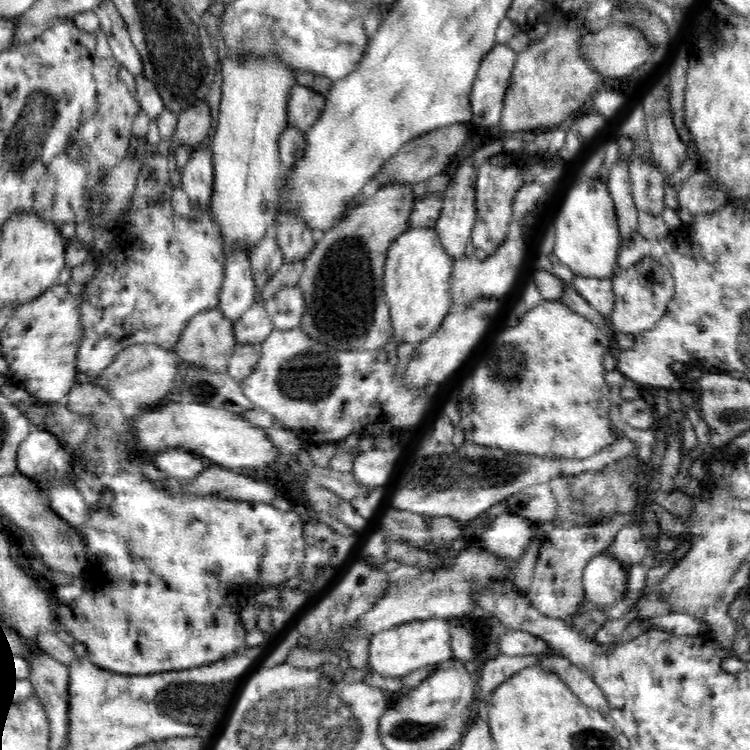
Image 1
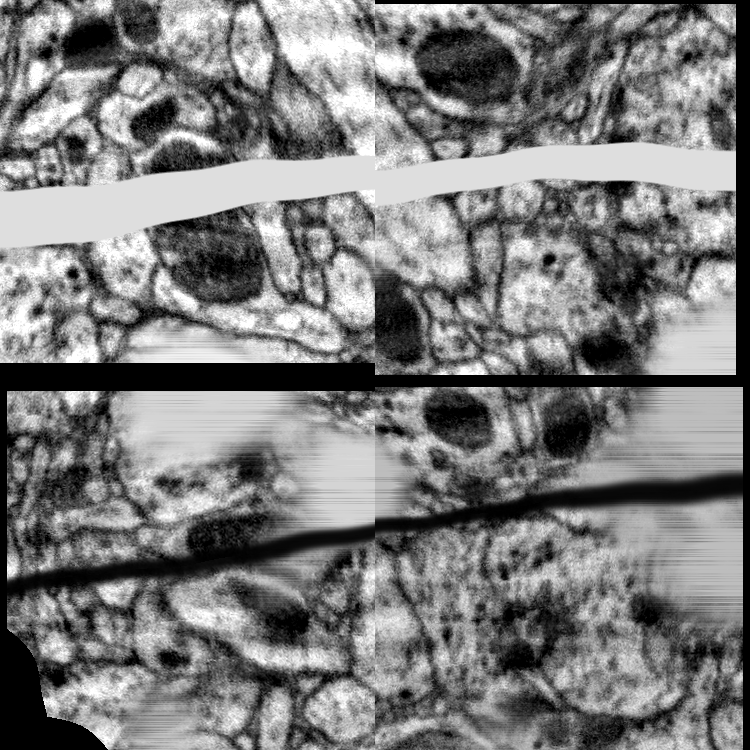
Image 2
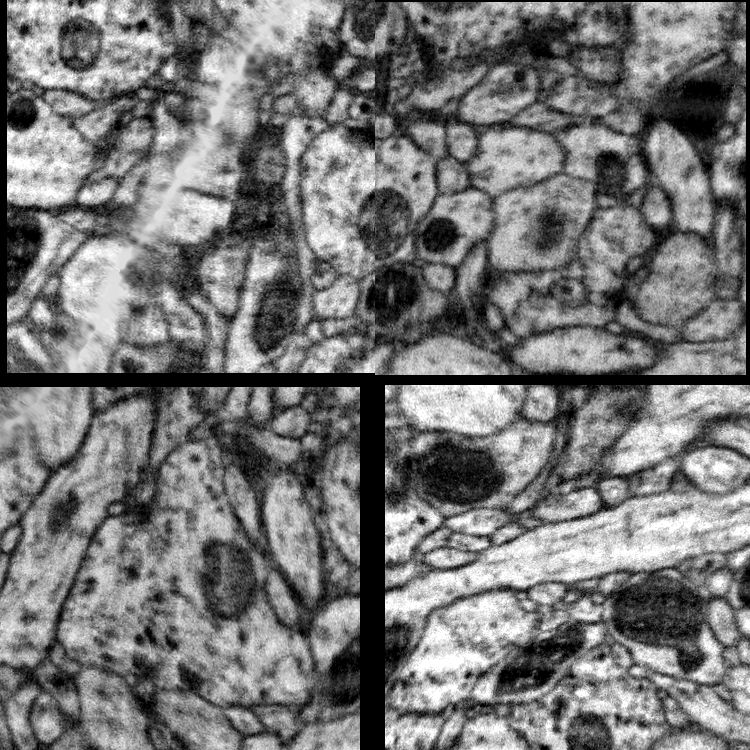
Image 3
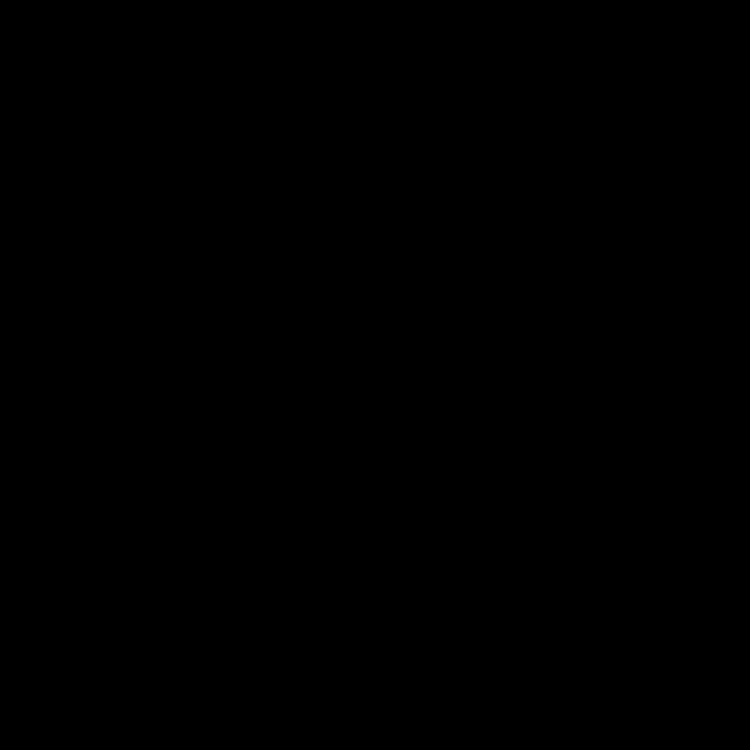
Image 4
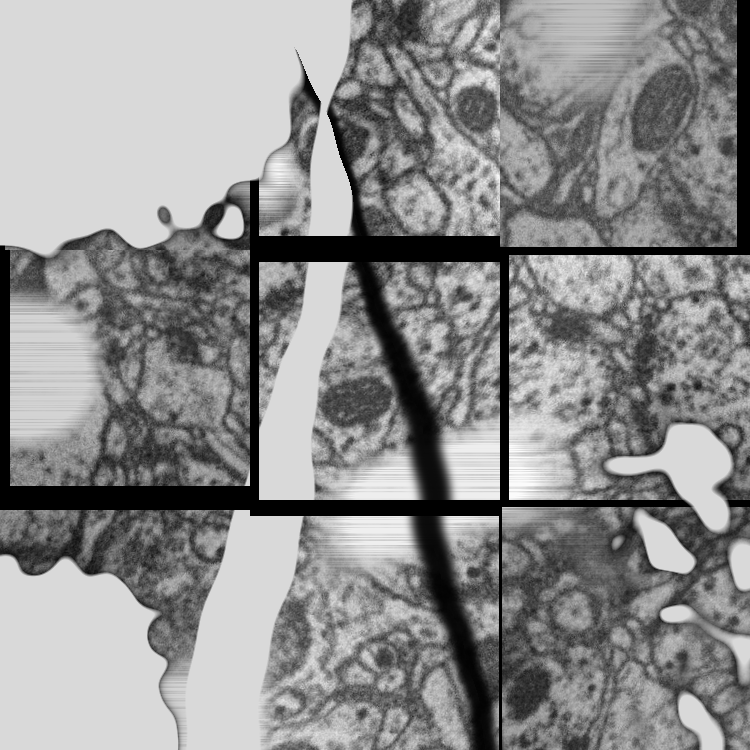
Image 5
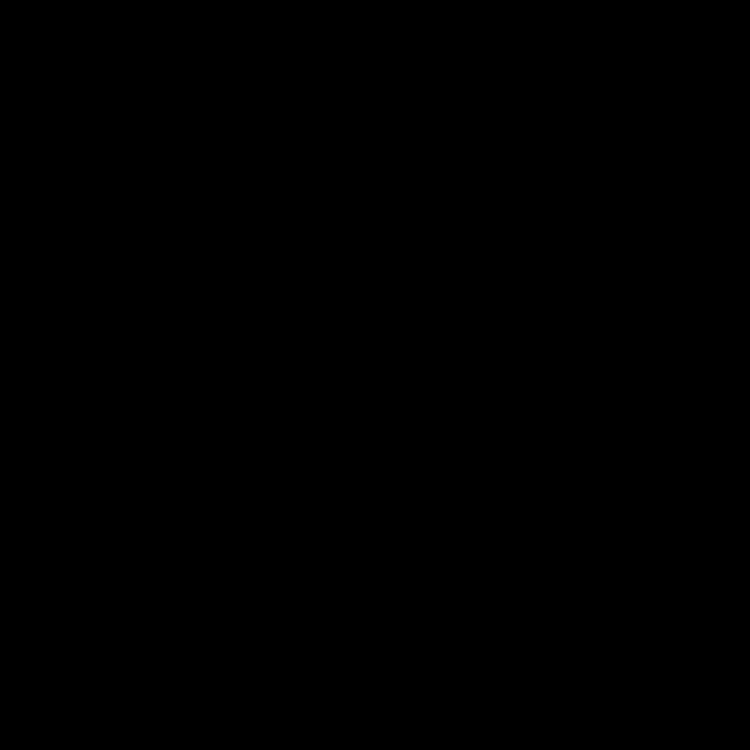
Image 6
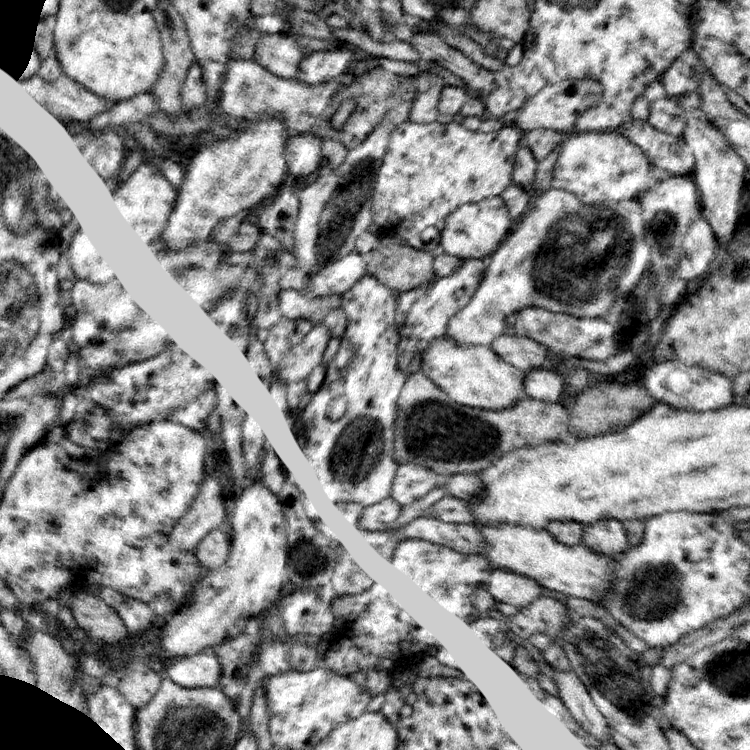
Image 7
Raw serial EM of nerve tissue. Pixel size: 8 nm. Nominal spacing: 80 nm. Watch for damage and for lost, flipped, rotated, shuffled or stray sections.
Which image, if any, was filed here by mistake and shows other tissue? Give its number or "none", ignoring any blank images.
5

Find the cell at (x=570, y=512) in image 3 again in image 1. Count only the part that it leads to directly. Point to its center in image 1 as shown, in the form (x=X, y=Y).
(x=296, y=239)

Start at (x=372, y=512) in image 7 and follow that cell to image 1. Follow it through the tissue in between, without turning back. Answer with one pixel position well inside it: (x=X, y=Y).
(x=256, y=324)

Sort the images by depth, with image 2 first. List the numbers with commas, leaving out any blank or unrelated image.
2, 7, 1, 3

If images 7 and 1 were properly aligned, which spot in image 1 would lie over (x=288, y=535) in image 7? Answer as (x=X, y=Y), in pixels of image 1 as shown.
(x=221, y=412)

